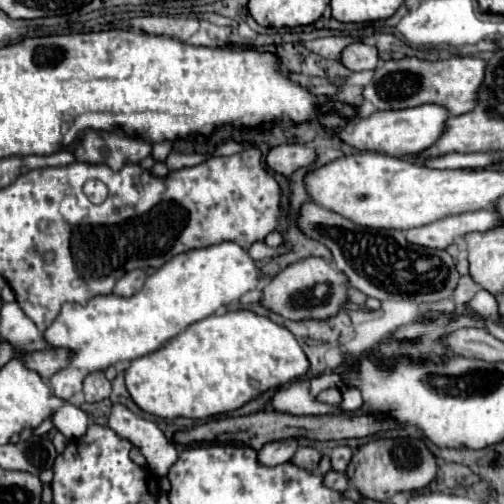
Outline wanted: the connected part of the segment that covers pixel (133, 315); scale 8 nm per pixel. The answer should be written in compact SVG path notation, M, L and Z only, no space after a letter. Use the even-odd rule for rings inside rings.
M222 241L218 245L192 249L186 253L180 253L178 257L170 259L166 265L162 265L154 275L150 275L142 287L132 297L118 297L116 293L98 295L92 297L86 305L78 303L66 303L56 317L54 325L44 331L46 343L52 349L68 349L70 351L70 363L54 373L48 383L54 389L54 393L62 399L70 399L76 391L82 389L82 379L88 373L94 371L106 371L108 367L120 363L120 361L132 361L136 357L144 357L148 353L154 353L156 349L164 347L172 337L182 333L188 325L210 317L220 305L228 305L232 301L238 301L244 293L252 291L258 285L260 271L250 259L250 255L236 243Z

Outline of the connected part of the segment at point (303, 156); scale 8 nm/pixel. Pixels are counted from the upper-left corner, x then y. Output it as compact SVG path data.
M280 145L274 147L266 157L270 169L286 177L302 167L310 167L312 163L316 163L316 159L318 159L316 149L304 145Z

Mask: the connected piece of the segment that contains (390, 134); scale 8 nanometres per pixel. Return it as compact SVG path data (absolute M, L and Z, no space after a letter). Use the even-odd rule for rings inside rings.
M420 105L412 109L400 109L400 111L374 111L368 117L360 117L354 123L352 131L346 131L344 127L334 129L334 135L358 149L358 151L372 151L372 153L384 153L392 157L404 157L404 155L416 155L422 149L430 147L444 129L444 121L448 119L448 111L438 105Z

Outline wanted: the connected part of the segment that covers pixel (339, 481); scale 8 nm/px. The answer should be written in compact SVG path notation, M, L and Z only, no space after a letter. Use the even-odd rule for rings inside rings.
M328 471L324 475L324 485L328 485L330 489L336 491L346 491L350 487L350 481L346 477L346 473L338 473L338 471Z

